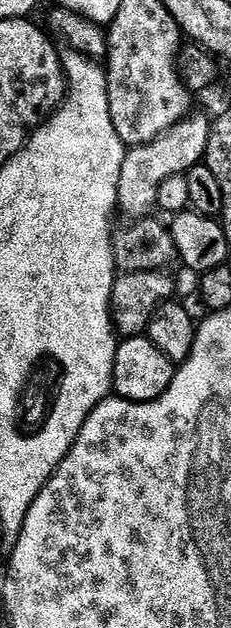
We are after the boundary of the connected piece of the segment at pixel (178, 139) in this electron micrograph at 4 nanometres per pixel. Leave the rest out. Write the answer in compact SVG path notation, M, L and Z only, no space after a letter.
M180 122L156 140L127 149L126 159L120 168L117 204L117 209L126 220L141 220L147 217L155 209L156 192L160 192L160 184L164 184L164 180L172 180L172 176L185 174L205 159L206 134L198 131L192 122Z

